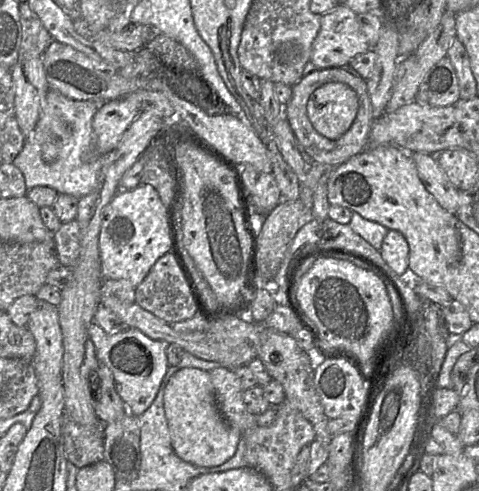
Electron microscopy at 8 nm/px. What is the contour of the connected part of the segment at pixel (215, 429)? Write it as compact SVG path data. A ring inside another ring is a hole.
M183 368L176 372L165 387L163 403L172 448L183 461L199 467L214 467L234 455L242 434L217 409L214 388L207 371Z

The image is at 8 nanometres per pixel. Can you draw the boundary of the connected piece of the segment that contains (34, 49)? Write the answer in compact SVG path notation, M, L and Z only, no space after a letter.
M27 2L19 3L19 13L22 33L18 59L36 57L45 51L52 38Z

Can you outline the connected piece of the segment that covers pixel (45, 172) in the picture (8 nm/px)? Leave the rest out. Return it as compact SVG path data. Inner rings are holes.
M52 89L47 91L37 125L26 137L22 151L12 161L22 172L27 191L37 186L48 186L58 193L69 194L79 199L99 187L104 160L111 151L105 154L95 151L92 119L105 102L73 100ZM47 141L52 141L60 147L57 159L51 163L42 158L42 145Z

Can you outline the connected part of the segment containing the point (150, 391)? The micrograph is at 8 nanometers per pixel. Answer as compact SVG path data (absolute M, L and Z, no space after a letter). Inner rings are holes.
M92 323L88 328L88 334L94 344L98 361L111 370L116 391L127 411L139 417L153 403L169 368L166 349L170 344L161 340L153 340L140 330L131 327L108 333Z

